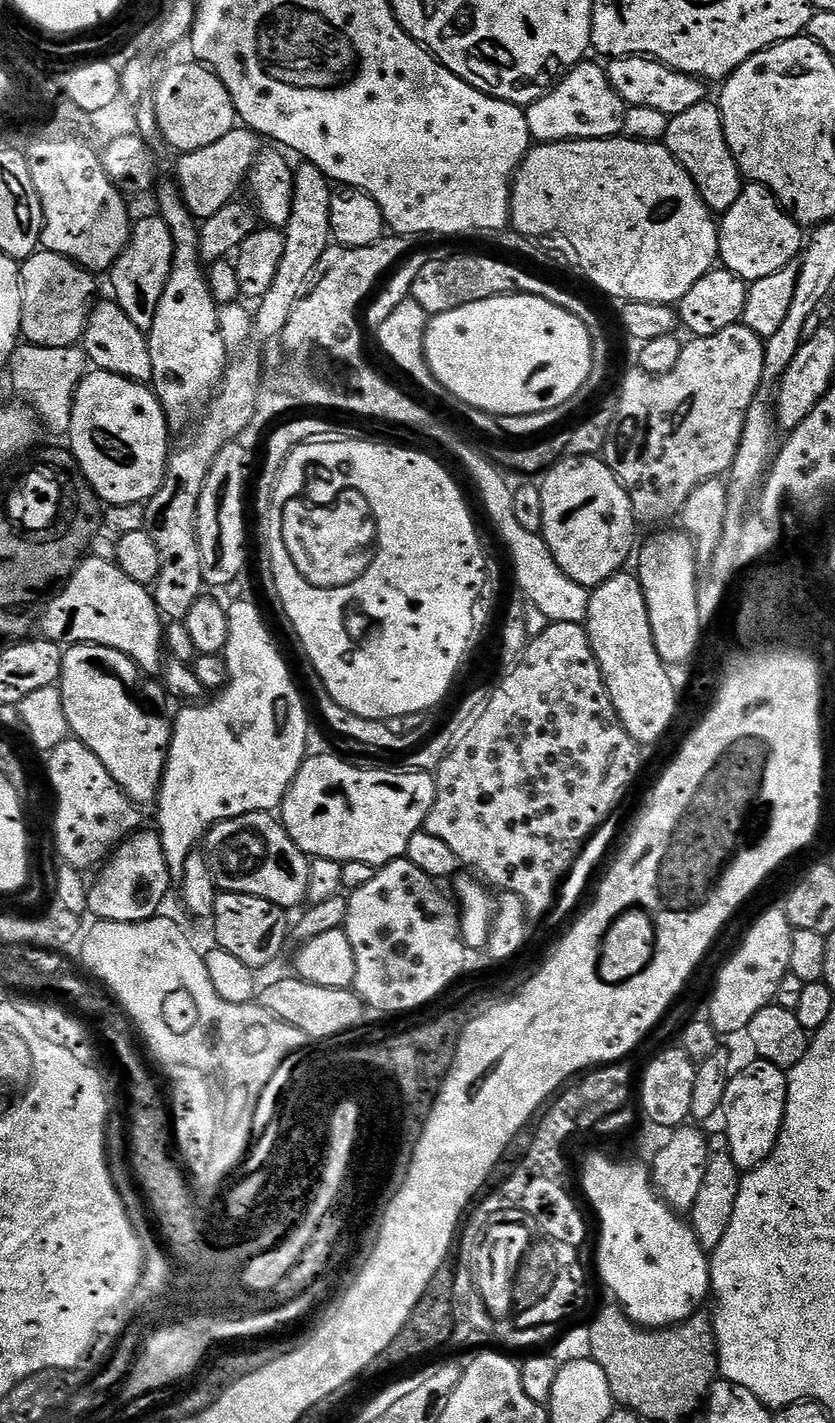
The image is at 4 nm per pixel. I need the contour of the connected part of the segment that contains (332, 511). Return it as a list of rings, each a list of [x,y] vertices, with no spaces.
[[[304,464],[300,488],[280,508],[272,508],[272,513],[280,516],[280,540],[284,540],[284,552],[288,552],[288,564],[296,568],[296,576],[316,596],[360,584],[372,572],[372,564],[380,560],[380,552],[384,552],[380,548],[380,516],[376,516],[368,492],[348,484],[340,472],[324,468],[324,464]]]

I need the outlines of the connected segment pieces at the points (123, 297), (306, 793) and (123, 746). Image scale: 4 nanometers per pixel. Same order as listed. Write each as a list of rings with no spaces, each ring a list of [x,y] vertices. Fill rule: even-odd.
[[[159,214],[144,216],[133,223],[132,237],[128,239],[128,244],[119,258],[112,263],[111,295],[116,305],[126,310],[126,318],[130,318],[130,322],[134,322],[134,326],[138,326],[145,333],[152,329],[162,290],[166,290],[166,282],[172,273],[175,245],[170,234],[170,226],[166,226],[166,222]]]
[[[309,755],[288,787],[278,809],[278,819],[305,856],[335,860],[337,865],[369,864],[372,870],[407,857],[410,838],[423,829],[434,806],[436,777],[430,772],[403,770],[383,772],[380,768],[355,768],[336,756]]]
[[[73,644],[64,653],[64,661],[62,662],[62,670],[60,671],[60,678],[58,687],[62,694],[62,706],[66,710],[66,718],[68,719],[69,733],[75,739],[82,741],[87,748],[93,752],[98,758],[98,762],[102,762],[102,766],[106,766],[106,770],[110,770],[110,778],[114,778],[114,782],[118,782],[120,789],[125,792],[137,806],[145,806],[157,799],[160,794],[160,784],[164,781],[164,765],[168,763],[168,744],[172,740],[172,724],[164,716],[160,716],[160,712],[156,708],[160,708],[166,701],[166,691],[163,683],[157,682],[155,679],[149,678],[145,673],[141,672],[139,666],[129,658],[126,654],[122,654],[113,648],[106,646],[98,646],[97,644]]]

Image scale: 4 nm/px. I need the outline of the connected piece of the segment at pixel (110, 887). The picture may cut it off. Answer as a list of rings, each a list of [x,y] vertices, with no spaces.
[[[138,830],[113,852],[96,882],[89,887],[88,912],[95,919],[118,922],[144,921],[161,911],[161,904],[172,888],[161,838],[157,831]]]

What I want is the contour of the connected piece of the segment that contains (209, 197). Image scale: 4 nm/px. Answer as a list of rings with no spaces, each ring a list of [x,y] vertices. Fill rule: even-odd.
[[[237,126],[230,130],[230,134],[225,134],[223,138],[218,138],[218,142],[213,142],[211,146],[202,146],[202,150],[185,152],[179,157],[176,164],[175,183],[180,189],[181,196],[184,197],[186,206],[192,211],[192,215],[197,221],[203,222],[210,218],[210,214],[218,214],[222,206],[233,203],[236,191],[245,187],[248,173],[256,164],[262,151],[262,137],[251,128]]]

